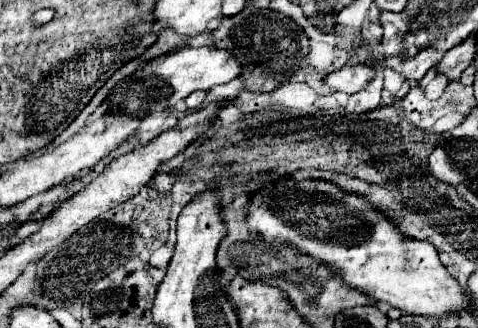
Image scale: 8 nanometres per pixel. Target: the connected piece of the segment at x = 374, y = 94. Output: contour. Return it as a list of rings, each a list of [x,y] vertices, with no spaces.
[[[365,61],[365,65],[369,65],[375,75],[373,79],[367,83],[365,89],[349,95],[349,103],[347,103],[347,111],[349,113],[363,113],[363,111],[371,111],[381,103],[381,91],[383,91],[383,67],[377,61]]]

